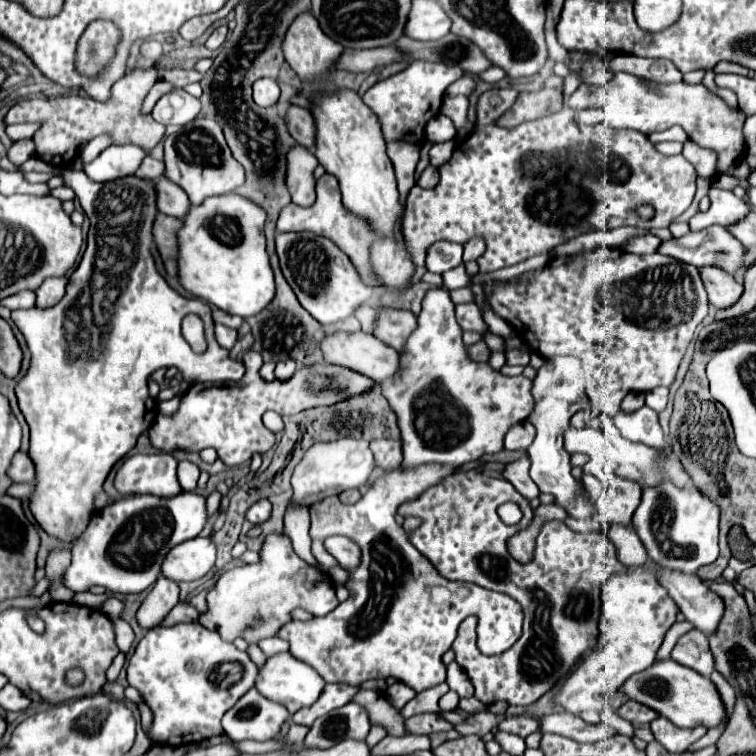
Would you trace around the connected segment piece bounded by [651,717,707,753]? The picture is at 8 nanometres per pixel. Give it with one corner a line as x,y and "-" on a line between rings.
657,717
651,721
651,731
655,739
669,751
669,753
683,753
693,745
697,739
701,739
707,729
705,727
693,727
693,729
679,729
669,719

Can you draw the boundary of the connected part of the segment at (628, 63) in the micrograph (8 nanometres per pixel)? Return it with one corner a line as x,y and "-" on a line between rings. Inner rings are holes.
615,55
607,63
609,71
625,71
631,75
639,75
641,79
647,79
651,83
675,83
683,75
681,71
665,59
643,59
633,55

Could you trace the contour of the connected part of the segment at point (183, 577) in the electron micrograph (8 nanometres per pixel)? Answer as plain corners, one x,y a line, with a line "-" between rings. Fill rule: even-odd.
195,537
179,543
163,559
161,575
171,581
195,581
201,579
215,565
215,545
209,537

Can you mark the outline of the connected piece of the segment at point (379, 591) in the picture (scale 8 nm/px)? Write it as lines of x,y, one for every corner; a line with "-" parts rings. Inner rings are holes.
419,465
419,469
393,469
377,477
371,483
369,491
355,505
343,505
337,497
327,497
311,505
311,537
345,535
351,537
361,547
363,553
359,567
351,571
351,579
345,585
351,593
351,597
345,603
339,603
339,607
325,617
313,617
311,621
305,623
291,621
285,627
281,627
281,631
277,633
285,641
289,641
289,653
295,659
311,665
325,679
325,683
347,683
359,687
363,681
369,679
395,677
397,681
409,685
417,693
437,683
443,683
445,665
441,657
451,647
459,623
469,615
475,615
478,619
477,647
485,655
503,653
519,639
521,625
523,625
523,611
515,599
503,593
487,591
471,583
443,579
431,567
431,563
411,545
403,527
395,523
395,513
401,503
415,499
419,493
443,481
445,477
453,475
455,471
457,467
453,465
-
435,587
445,589
445,597
441,601
437,601
431,593

